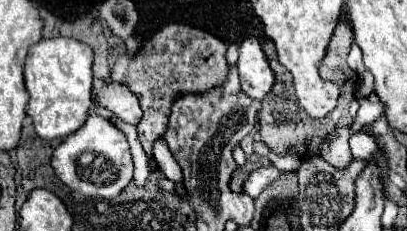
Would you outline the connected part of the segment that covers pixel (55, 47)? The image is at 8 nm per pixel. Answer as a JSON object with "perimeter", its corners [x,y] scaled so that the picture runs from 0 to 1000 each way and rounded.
{"perimeter":[[[120,165],[71,208],[61,251],[61,381],[71,398],[66,494],[81,519],[86,571],[106,606],[160,597],[189,571],[219,494],[229,450],[229,216],[179,165]]]}

